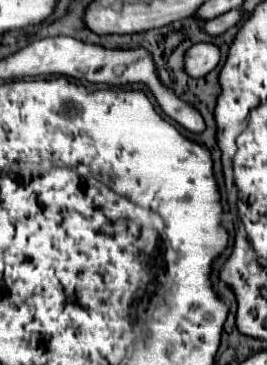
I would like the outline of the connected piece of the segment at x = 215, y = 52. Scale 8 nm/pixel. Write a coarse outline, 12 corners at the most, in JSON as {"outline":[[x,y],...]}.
{"outline":[[194,44],[184,66],[192,78],[206,76],[220,64],[220,46]]}

